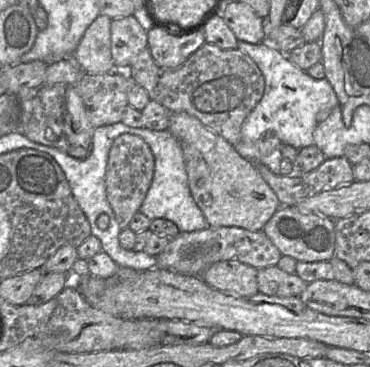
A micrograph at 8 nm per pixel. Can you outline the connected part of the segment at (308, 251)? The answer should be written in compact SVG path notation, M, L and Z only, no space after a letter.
M280 207L262 230L282 255L296 261L330 261L335 256L335 221L315 213L302 213L296 207Z

